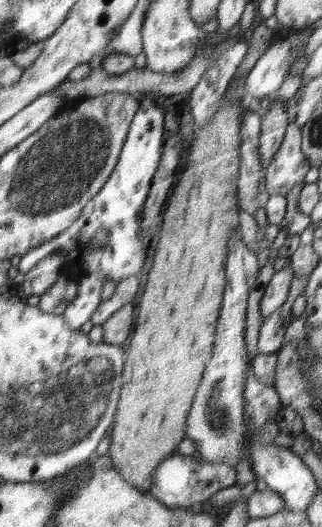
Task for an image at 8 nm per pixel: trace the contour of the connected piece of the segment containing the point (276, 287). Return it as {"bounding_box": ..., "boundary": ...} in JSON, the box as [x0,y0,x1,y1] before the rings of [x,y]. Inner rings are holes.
{"bounding_box":[261,265,294,319],"boundary":[[[289,265],[281,271],[273,273],[267,289],[261,299],[261,317],[265,319],[271,315],[276,309],[279,309],[290,295],[290,286],[293,282],[294,273],[292,267]]]}

